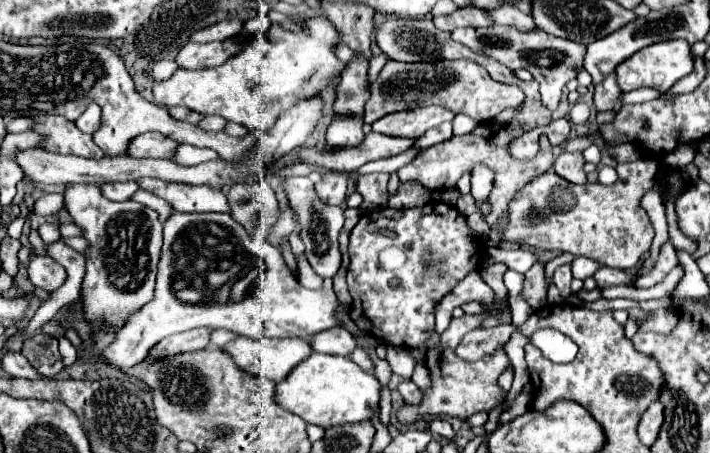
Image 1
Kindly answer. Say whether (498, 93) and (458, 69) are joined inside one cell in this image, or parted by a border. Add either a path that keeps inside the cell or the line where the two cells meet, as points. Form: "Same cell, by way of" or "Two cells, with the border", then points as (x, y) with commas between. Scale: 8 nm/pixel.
Same cell, by way of (479, 81)

